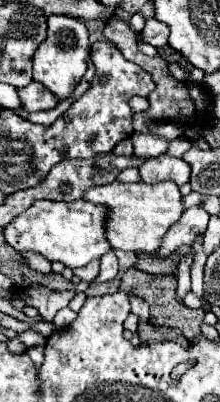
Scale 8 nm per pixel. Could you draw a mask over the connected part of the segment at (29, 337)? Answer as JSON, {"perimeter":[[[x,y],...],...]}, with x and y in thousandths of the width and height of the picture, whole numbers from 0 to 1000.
{"perimeter":[[[145,821],[91,826],[91,831],[73,831],[73,836],[82,836],[82,846],[91,846],[100,856],[118,856],[118,866],[127,866],[127,861],[155,861],[155,856],[200,856],[200,841],[191,841],[191,831],[173,831],[173,826],[145,826]]]}

